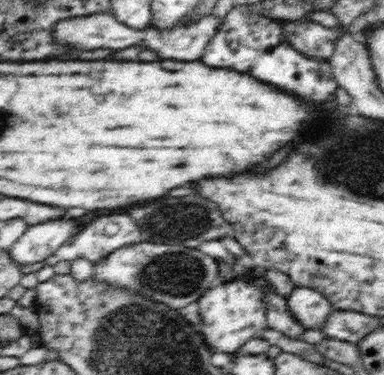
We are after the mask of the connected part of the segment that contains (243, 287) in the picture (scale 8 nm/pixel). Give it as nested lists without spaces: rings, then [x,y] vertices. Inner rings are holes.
[[[228,282],[220,284],[206,294],[200,296],[198,300],[202,324],[206,326],[200,334],[204,336],[204,342],[210,346],[212,352],[226,352],[234,354],[240,350],[242,344],[246,344],[250,338],[256,338],[256,334],[267,327],[266,306],[264,306],[264,292],[250,282]]]

